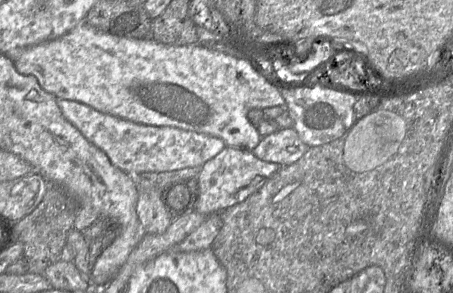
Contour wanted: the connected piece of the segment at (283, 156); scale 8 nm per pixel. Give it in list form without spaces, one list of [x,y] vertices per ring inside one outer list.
[[[292,127],[262,137],[252,153],[260,160],[286,166],[298,161],[308,148]]]

